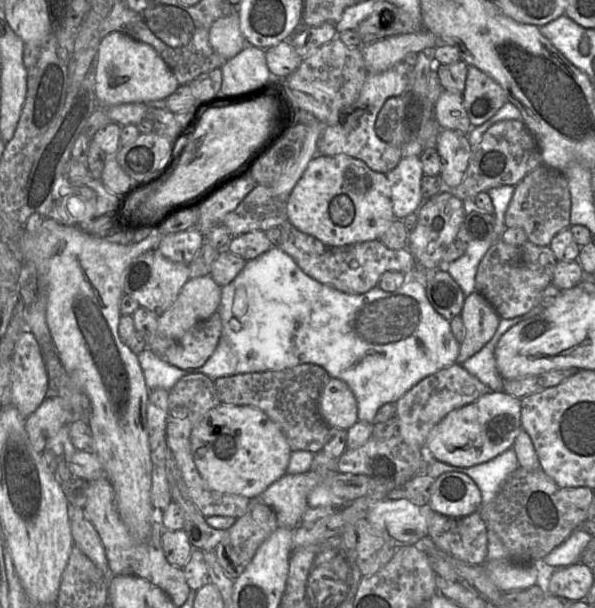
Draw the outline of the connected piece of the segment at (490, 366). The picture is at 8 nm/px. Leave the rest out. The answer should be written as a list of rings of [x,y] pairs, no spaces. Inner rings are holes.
[[[539,303],[527,313],[512,319],[501,319],[492,338],[474,355],[461,365],[471,375],[486,385],[490,392],[503,392],[503,378],[500,376],[495,361],[495,348],[501,336],[519,322],[541,313],[546,307]]]

